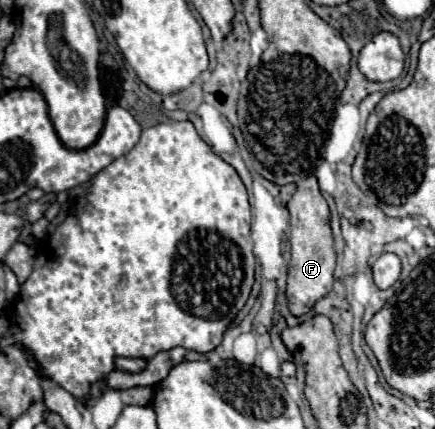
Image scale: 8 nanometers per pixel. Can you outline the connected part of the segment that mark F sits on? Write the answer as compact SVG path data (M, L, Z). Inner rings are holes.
M311 175L297 185L297 191L287 203L291 213L291 263L287 277L287 299L289 311L295 317L301 317L311 311L311 307L323 299L333 285L333 269L335 269L335 249L333 235L329 227L329 207L319 193L317 179Z

